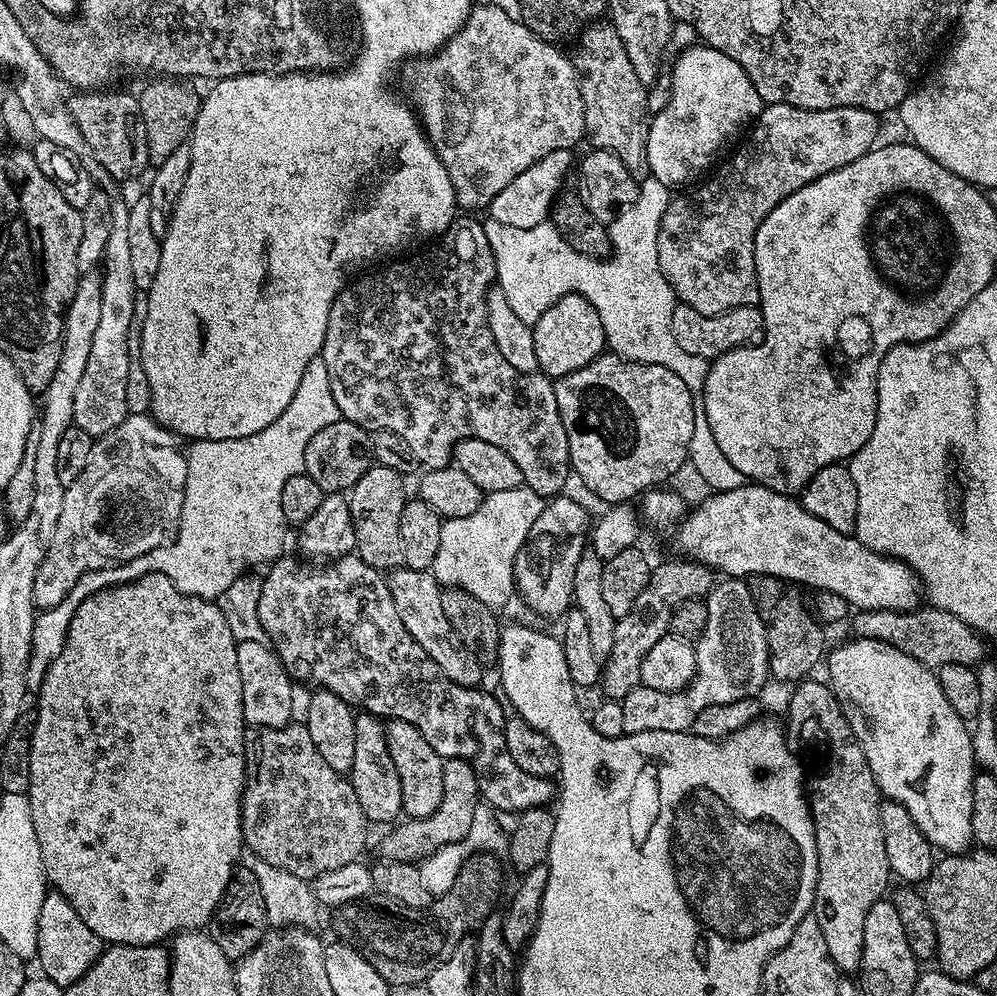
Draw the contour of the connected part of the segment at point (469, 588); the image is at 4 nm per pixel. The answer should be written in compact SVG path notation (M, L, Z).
M521 486L487 493L474 514L444 520L440 526L438 554L430 569L432 575L444 588L466 590L466 594L474 594L474 598L486 602L493 610L506 607L516 592L516 559L545 503L545 497Z

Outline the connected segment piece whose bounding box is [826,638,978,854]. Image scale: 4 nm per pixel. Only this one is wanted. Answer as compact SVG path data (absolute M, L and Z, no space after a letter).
M870 638L851 639L827 653L826 680L836 694L853 738L862 746L862 754L866 754L866 762L870 766L870 774L874 774L876 785L887 799L906 806L910 818L918 822L918 830L926 834L933 849L944 854L969 851L972 844L972 779L978 771L969 725L956 713L954 706L946 702L939 675L933 669L910 658L910 654L902 654L902 650L893 644Z

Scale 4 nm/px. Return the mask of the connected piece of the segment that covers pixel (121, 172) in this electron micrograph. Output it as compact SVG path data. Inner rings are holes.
M84 90L68 100L68 109L75 118L86 146L114 181L128 180L149 167L146 146L146 122L142 118L140 101L128 92L104 92L108 90Z

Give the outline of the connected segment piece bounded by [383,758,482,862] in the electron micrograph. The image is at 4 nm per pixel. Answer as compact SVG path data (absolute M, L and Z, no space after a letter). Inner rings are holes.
M462 758L445 760L442 770L442 802L438 810L434 810L434 814L421 820L405 819L404 824L397 823L395 825L397 828L384 840L383 855L390 860L419 862L439 848L466 838L470 830L470 822L474 822L474 810L480 803L482 803L480 787L468 760Z

